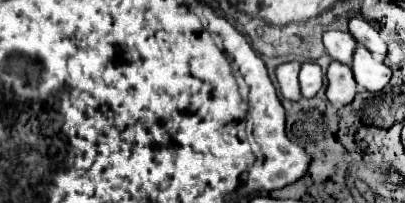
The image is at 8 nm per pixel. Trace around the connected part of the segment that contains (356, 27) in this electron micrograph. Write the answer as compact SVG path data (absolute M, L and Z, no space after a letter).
M351 18L349 20L349 34L359 44L363 44L375 58L383 58L387 54L387 46L381 40L379 32L369 22L365 22L363 18Z

